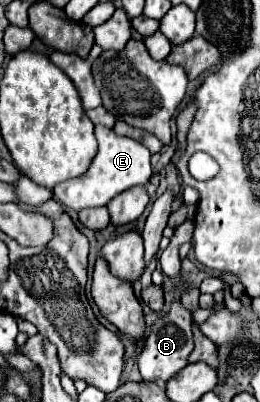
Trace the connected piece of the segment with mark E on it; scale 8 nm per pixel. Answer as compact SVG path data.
M96 126L94 132L98 138L98 154L94 156L90 168L82 176L64 180L54 188L56 200L74 212L80 212L84 208L106 206L116 194L132 186L146 184L152 176L152 164L150 164L152 154L144 144L138 144L138 140L126 136L118 136L112 128L106 126Z

